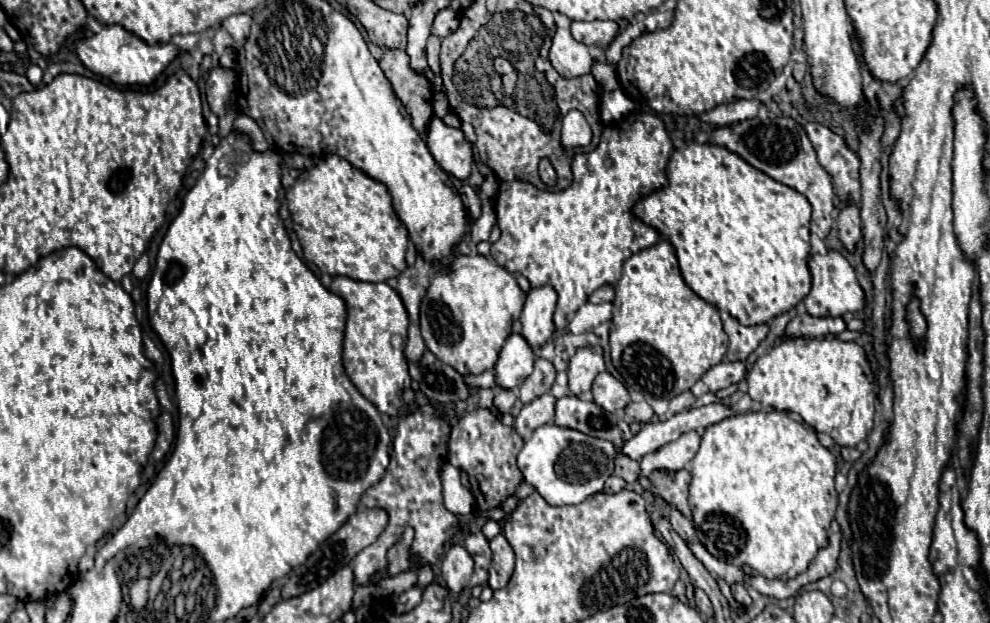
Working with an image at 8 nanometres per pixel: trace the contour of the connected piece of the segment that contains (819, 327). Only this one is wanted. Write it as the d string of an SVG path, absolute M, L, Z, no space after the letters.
M802 314L796 316L788 328L786 334L796 338L796 336L806 336L806 338L818 338L818 336L826 336L826 334L838 334L846 328L844 320L841 317L837 318L822 318L813 317L810 314Z

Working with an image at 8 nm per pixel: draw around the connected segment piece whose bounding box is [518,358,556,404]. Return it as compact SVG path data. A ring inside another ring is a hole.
M536 358L534 372L522 382L518 398L524 404L530 404L534 398L538 398L538 396L542 396L542 394L546 394L550 390L550 386L554 384L554 378L556 378L554 366L548 360Z

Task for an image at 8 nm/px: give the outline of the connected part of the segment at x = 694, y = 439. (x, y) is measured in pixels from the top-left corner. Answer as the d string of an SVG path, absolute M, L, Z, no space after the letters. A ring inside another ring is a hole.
M686 432L678 440L662 446L660 450L646 454L640 460L642 476L650 476L654 470L676 474L678 470L686 468L686 464L694 458L694 454L700 448L700 436L696 432Z

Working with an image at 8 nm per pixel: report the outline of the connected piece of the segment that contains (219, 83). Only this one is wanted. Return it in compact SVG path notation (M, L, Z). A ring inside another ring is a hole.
M214 68L210 72L210 78L206 80L206 100L214 114L220 118L220 138L226 138L232 130L232 122L236 118L236 112L228 106L232 90L234 90L234 70L230 68Z

